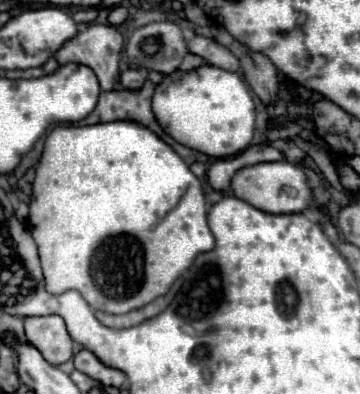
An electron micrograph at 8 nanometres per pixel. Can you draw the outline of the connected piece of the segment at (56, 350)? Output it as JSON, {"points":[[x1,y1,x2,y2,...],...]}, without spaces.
{"points":[[30,316,24,322,26,340,54,366,68,362,74,356,74,340,60,316]]}

